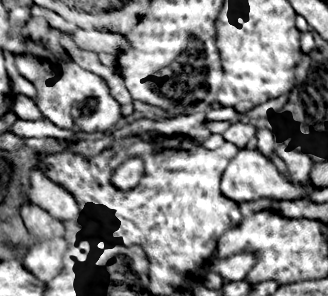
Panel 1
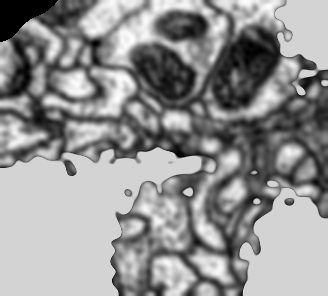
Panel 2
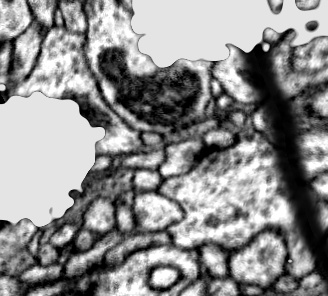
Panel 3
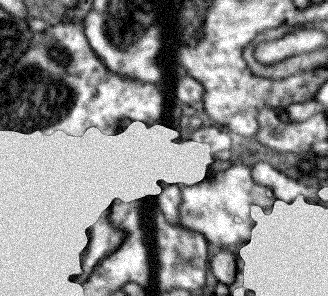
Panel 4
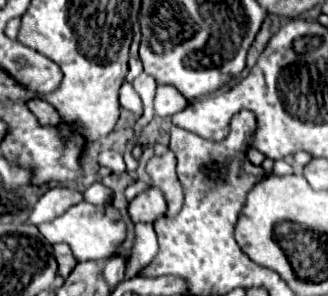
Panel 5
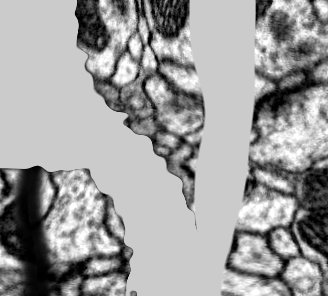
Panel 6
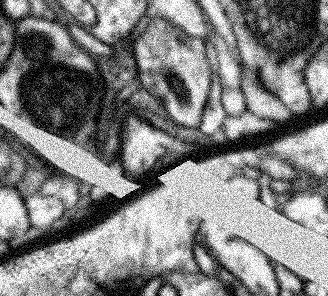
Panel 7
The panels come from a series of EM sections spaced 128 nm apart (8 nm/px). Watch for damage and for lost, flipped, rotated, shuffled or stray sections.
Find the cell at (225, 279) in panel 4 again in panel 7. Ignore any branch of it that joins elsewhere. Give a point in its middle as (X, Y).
(223, 238)

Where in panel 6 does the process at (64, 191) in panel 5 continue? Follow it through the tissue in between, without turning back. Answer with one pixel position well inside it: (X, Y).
(261, 175)

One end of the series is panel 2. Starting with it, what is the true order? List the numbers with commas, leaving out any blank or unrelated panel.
2, 3, 1, 7, 6, 5, 4

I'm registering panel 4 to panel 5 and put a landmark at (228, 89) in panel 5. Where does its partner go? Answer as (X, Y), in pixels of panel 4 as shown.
(129, 90)

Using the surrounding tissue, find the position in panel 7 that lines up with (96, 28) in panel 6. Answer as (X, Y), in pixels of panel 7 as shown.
(177, 72)

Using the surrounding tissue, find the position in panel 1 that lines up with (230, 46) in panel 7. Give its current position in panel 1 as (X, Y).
(104, 40)

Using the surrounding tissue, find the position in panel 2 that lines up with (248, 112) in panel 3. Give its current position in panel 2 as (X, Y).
(129, 122)

